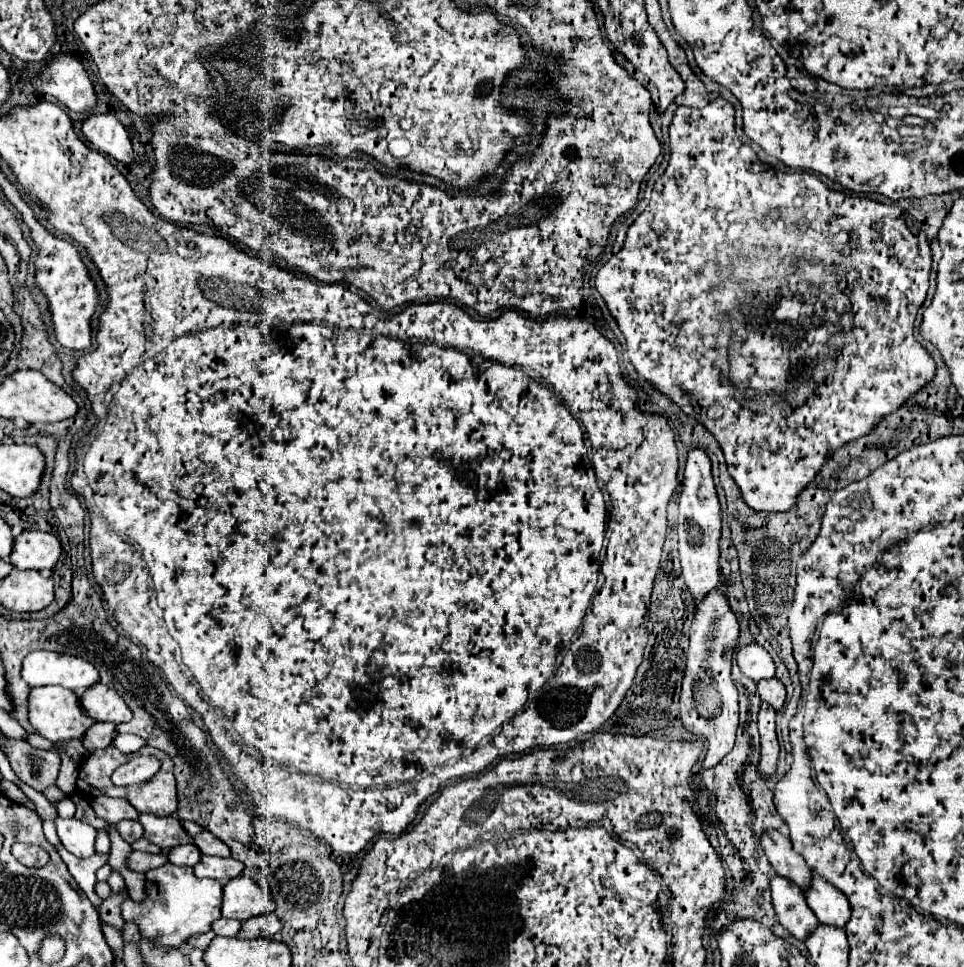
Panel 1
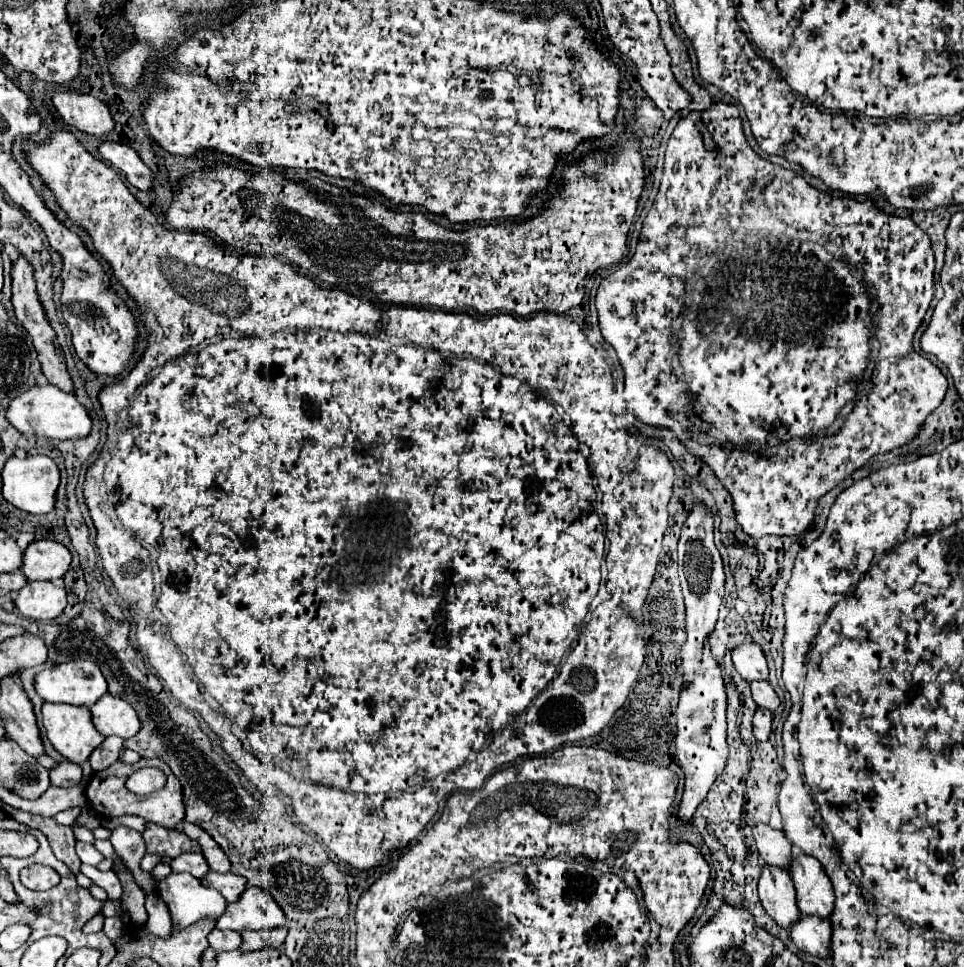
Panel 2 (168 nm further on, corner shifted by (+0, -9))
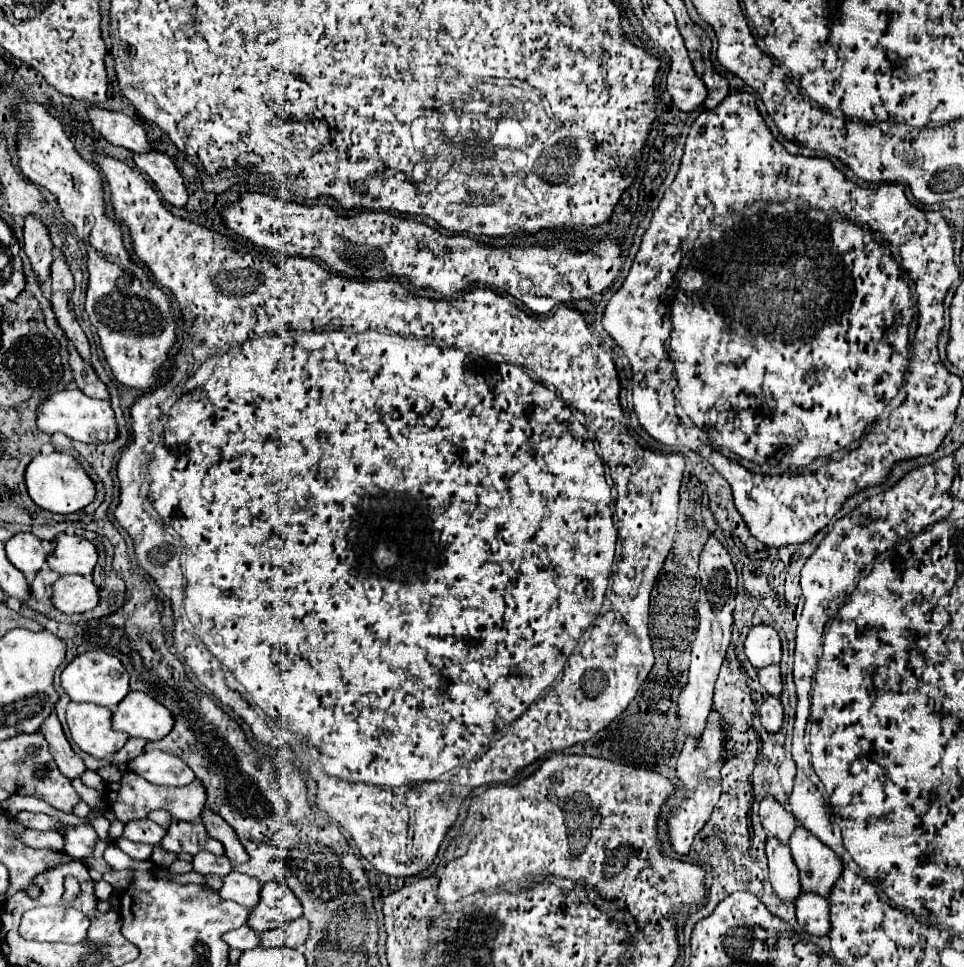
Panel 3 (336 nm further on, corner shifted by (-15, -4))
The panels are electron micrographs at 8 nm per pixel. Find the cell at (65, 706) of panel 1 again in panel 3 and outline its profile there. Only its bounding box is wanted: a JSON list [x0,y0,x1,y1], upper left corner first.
[66,703,130,759]

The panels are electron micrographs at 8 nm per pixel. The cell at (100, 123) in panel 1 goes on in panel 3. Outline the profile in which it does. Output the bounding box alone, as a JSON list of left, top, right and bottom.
[132,151,186,207]

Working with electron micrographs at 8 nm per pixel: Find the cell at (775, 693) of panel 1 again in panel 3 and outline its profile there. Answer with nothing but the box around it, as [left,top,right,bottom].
[758,665,782,697]

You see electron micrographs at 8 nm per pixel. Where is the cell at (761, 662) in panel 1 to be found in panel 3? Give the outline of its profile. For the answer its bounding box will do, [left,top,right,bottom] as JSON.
[744,625,782,669]

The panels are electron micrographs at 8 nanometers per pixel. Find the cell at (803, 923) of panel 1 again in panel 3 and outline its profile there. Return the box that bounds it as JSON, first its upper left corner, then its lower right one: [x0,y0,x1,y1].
[766,839,802,901]

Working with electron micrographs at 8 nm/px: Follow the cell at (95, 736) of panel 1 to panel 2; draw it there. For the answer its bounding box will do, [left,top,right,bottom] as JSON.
[89,736,123,772]

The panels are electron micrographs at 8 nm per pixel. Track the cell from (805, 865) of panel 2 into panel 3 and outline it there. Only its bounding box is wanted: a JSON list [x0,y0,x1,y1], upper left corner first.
[788,825,842,897]

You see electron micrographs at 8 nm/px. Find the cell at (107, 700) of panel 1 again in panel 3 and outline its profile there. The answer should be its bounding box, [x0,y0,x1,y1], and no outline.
[112,691,172,739]

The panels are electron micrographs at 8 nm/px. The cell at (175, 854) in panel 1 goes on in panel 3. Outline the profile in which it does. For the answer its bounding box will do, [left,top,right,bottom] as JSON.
[194,851,232,875]

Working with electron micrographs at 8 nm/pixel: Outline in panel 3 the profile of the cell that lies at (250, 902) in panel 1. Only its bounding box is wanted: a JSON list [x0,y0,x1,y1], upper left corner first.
[246,883,302,933]

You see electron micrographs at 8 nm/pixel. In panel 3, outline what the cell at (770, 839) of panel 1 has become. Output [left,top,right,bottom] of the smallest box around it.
[760,797,796,845]

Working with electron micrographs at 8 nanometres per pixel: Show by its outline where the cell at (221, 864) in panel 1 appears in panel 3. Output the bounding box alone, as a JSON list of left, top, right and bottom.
[220,871,260,909]

